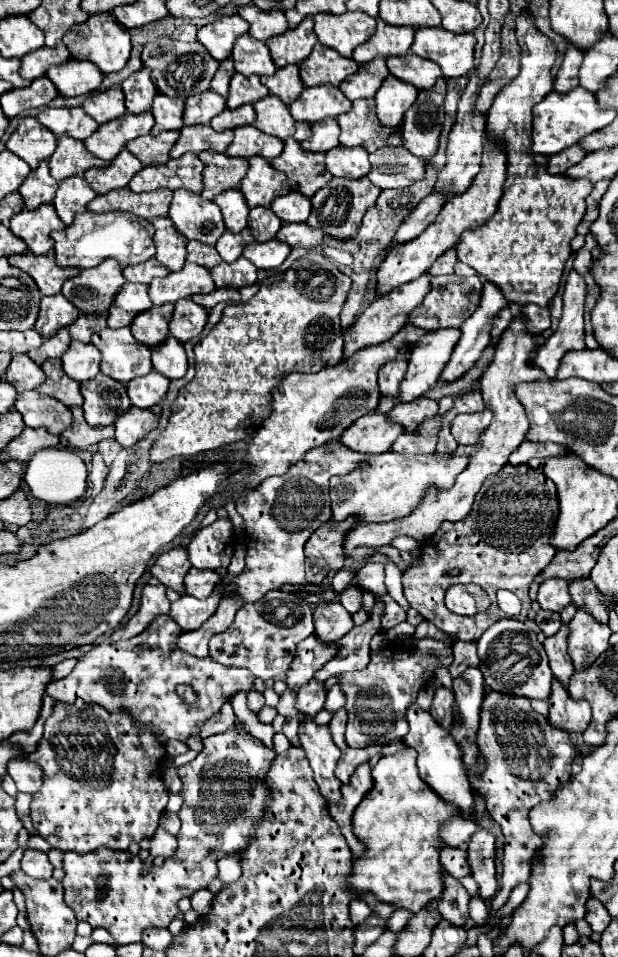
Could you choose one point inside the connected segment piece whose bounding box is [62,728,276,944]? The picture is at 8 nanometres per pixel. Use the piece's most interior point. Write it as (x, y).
(225, 791)

